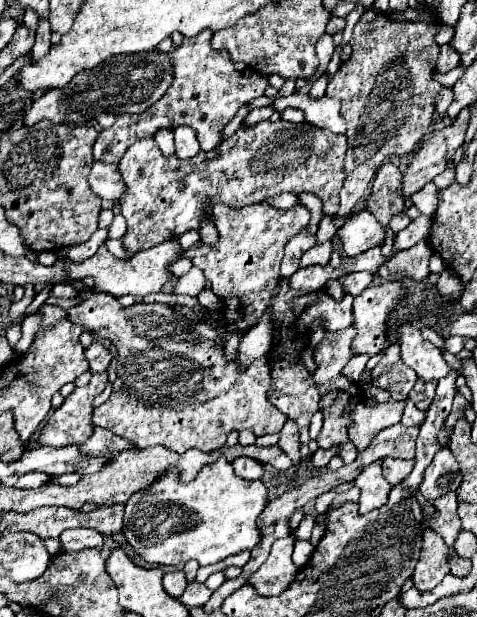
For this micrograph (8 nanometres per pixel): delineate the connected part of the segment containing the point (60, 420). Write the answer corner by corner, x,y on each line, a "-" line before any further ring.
104,370
92,374
86,386
74,388
64,404
48,418
46,426
36,438
36,444
56,448
68,444
84,444
92,436
92,400
106,388
106,384
108,372

